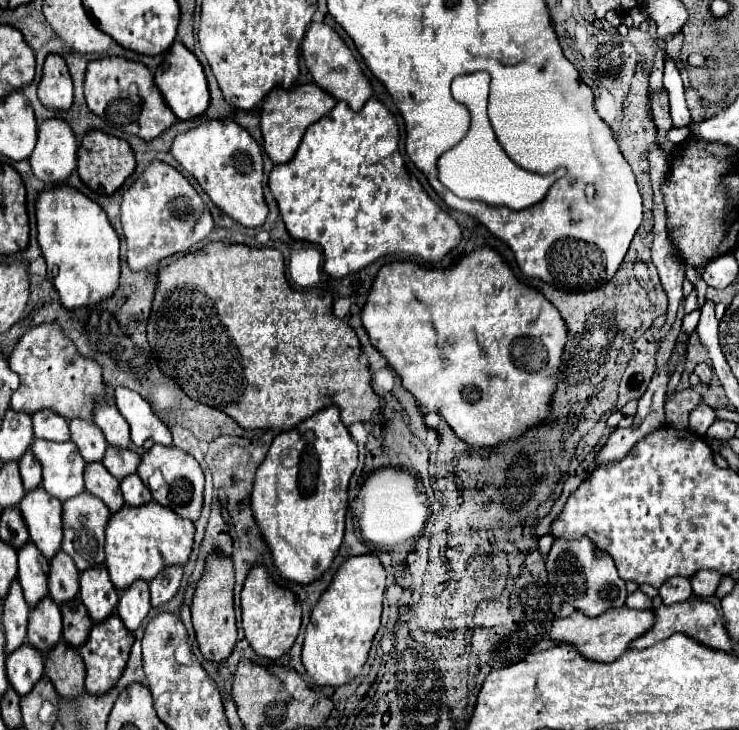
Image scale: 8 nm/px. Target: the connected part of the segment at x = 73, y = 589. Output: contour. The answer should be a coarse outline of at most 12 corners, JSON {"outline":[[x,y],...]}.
{"outline":[[67,553],[49,561],[49,595],[55,603],[79,593],[79,571]]}

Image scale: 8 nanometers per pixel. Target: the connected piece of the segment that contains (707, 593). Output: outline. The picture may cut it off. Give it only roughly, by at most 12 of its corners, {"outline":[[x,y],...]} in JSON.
{"outline":[[703,569],[691,577],[693,593],[715,595],[721,573]]}

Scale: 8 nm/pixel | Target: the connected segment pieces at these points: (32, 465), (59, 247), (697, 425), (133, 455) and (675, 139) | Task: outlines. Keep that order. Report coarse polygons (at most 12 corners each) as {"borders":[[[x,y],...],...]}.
{"borders":[[[31,449],[19,459],[27,491],[41,485],[41,465]],[[69,185],[35,199],[47,277],[67,309],[119,285],[119,237]],[[699,403],[689,429],[703,437],[715,421],[715,411]],[[109,445],[101,463],[113,477],[137,473],[139,457],[133,449]],[[675,127],[669,129],[667,139],[679,145],[687,133],[691,133],[689,127]]]}

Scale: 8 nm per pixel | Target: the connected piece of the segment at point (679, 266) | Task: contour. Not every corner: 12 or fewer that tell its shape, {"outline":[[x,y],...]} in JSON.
{"outline":[[655,193],[653,245],[663,289],[669,297],[667,323],[671,327],[677,305],[683,301],[685,267],[667,235],[663,193]]}

